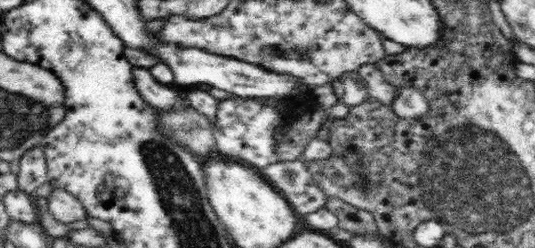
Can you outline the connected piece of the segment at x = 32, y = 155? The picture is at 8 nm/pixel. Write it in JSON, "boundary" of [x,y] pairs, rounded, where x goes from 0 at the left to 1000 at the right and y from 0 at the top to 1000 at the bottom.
{"boundary":[[[71,585],[52,601],[36,641],[37,690],[32,698],[36,762],[60,794],[60,774],[90,730],[84,625]]]}

